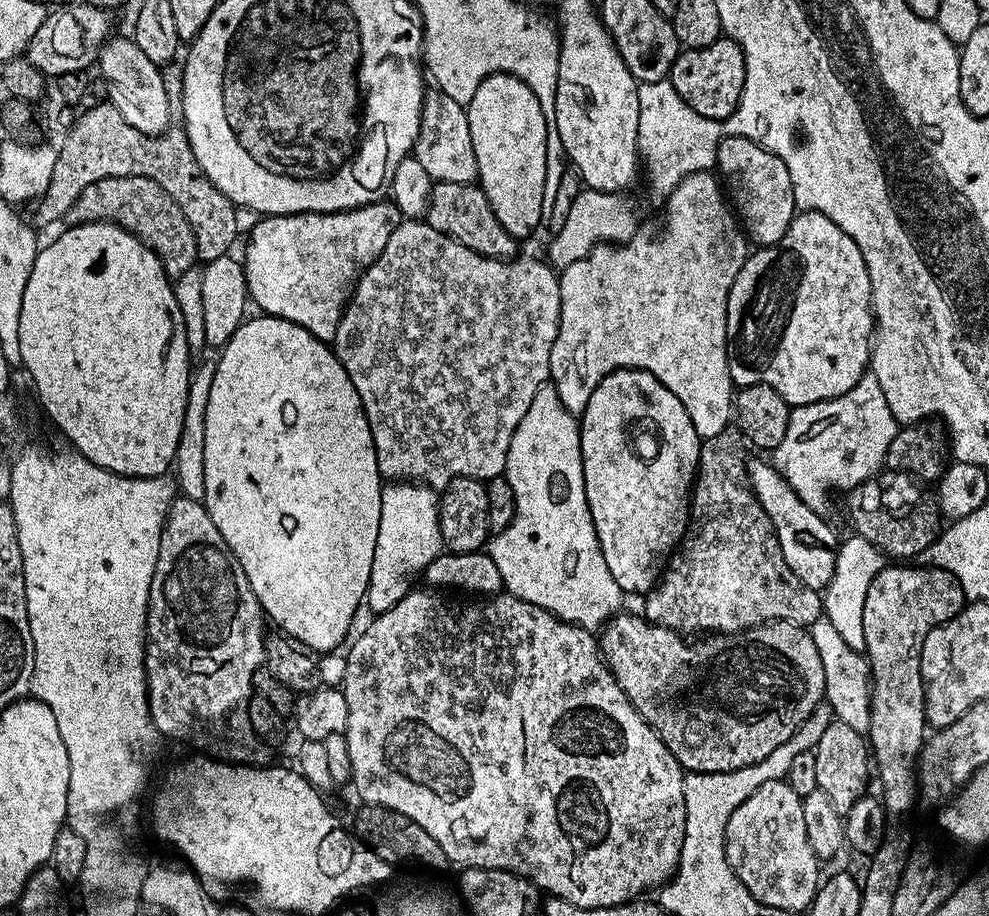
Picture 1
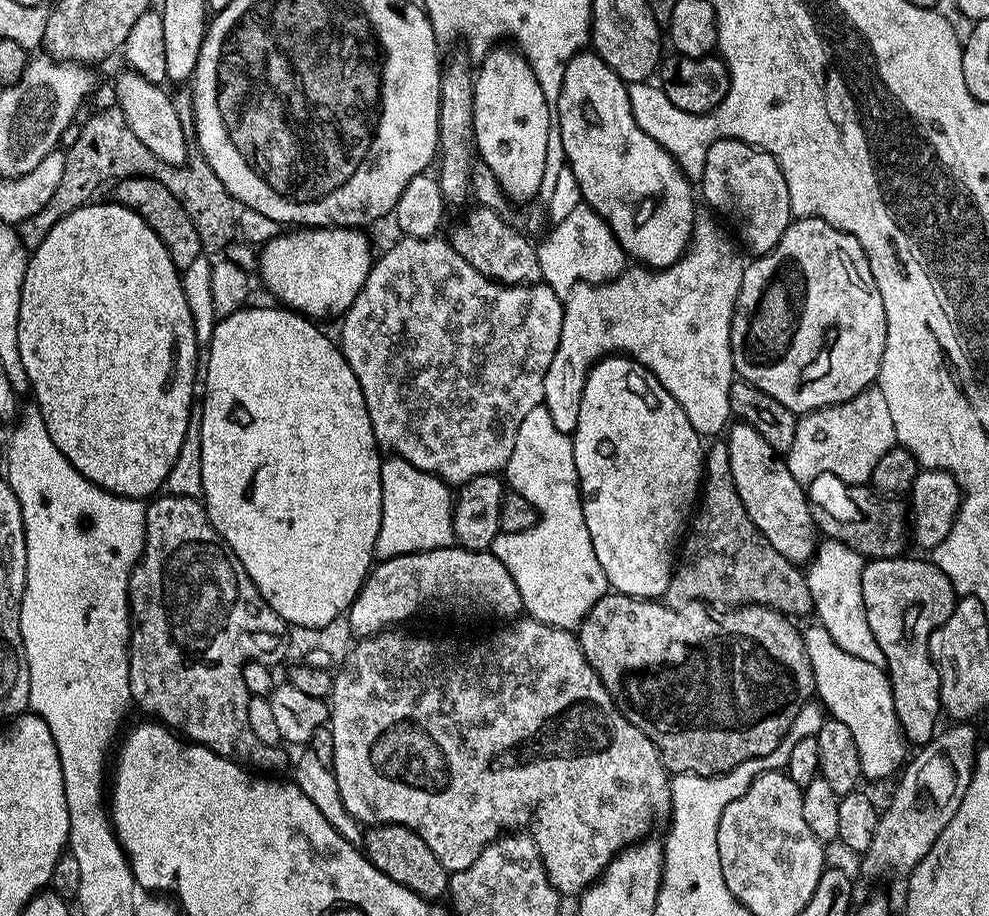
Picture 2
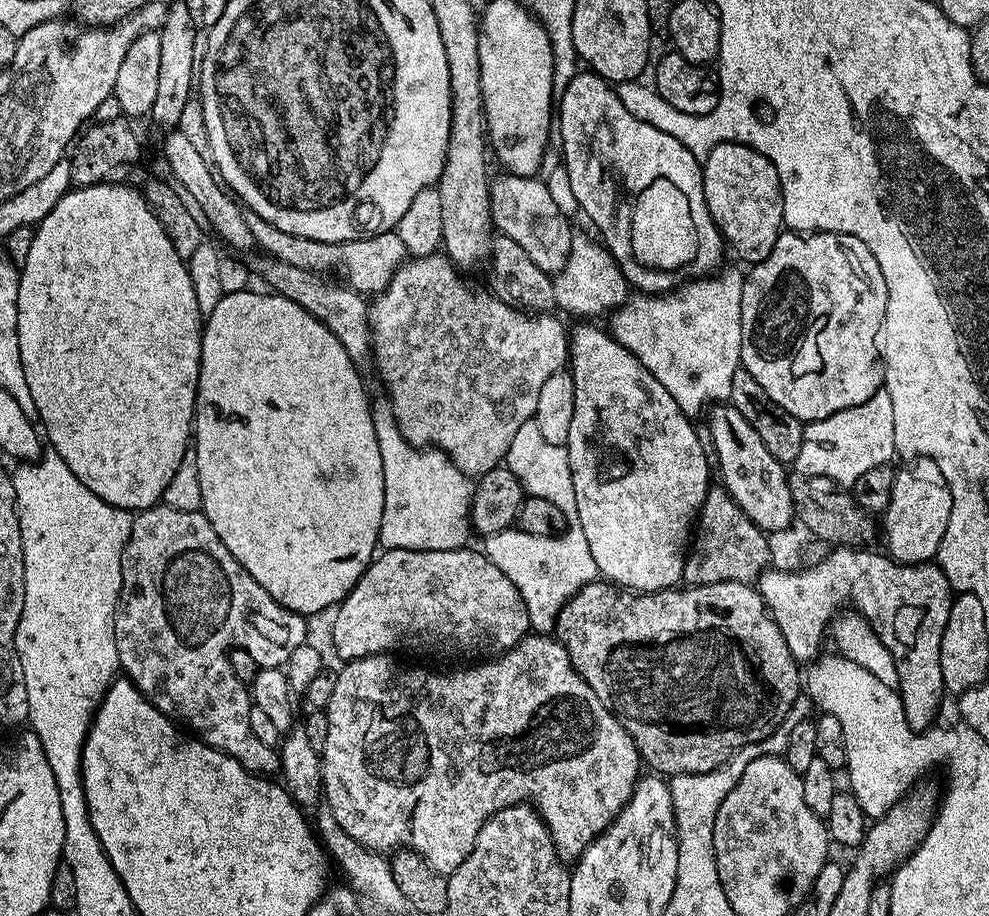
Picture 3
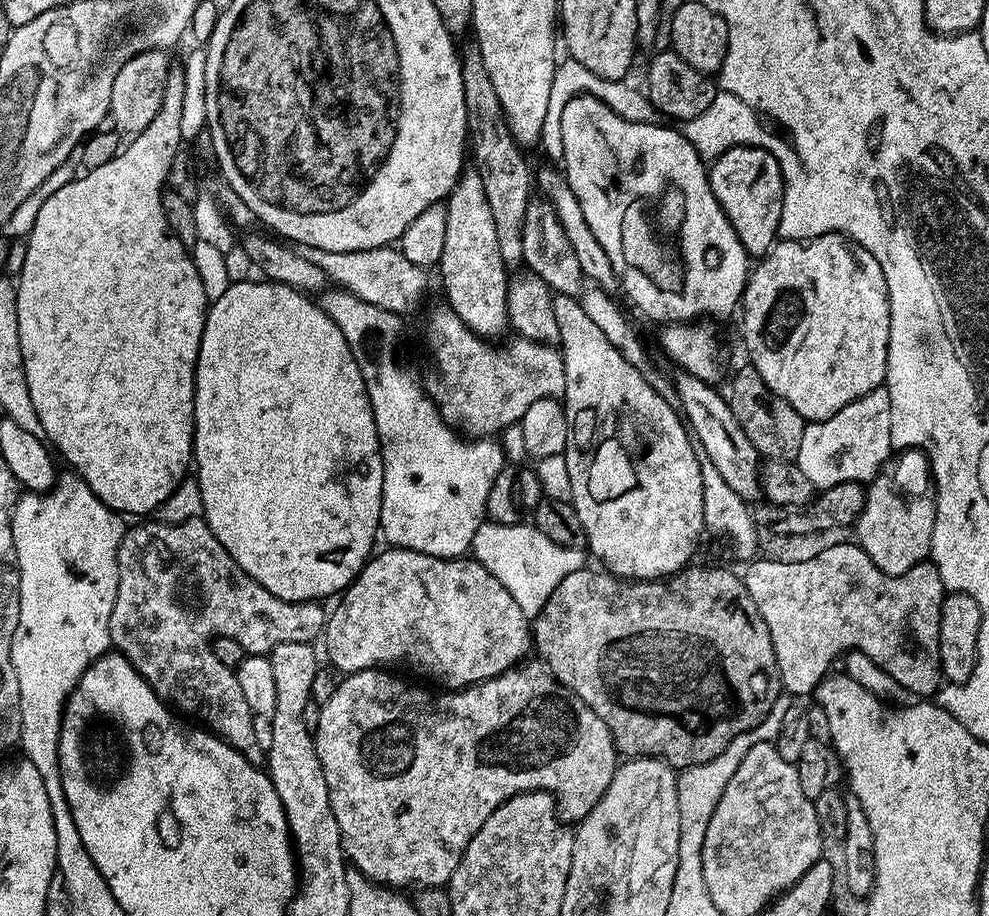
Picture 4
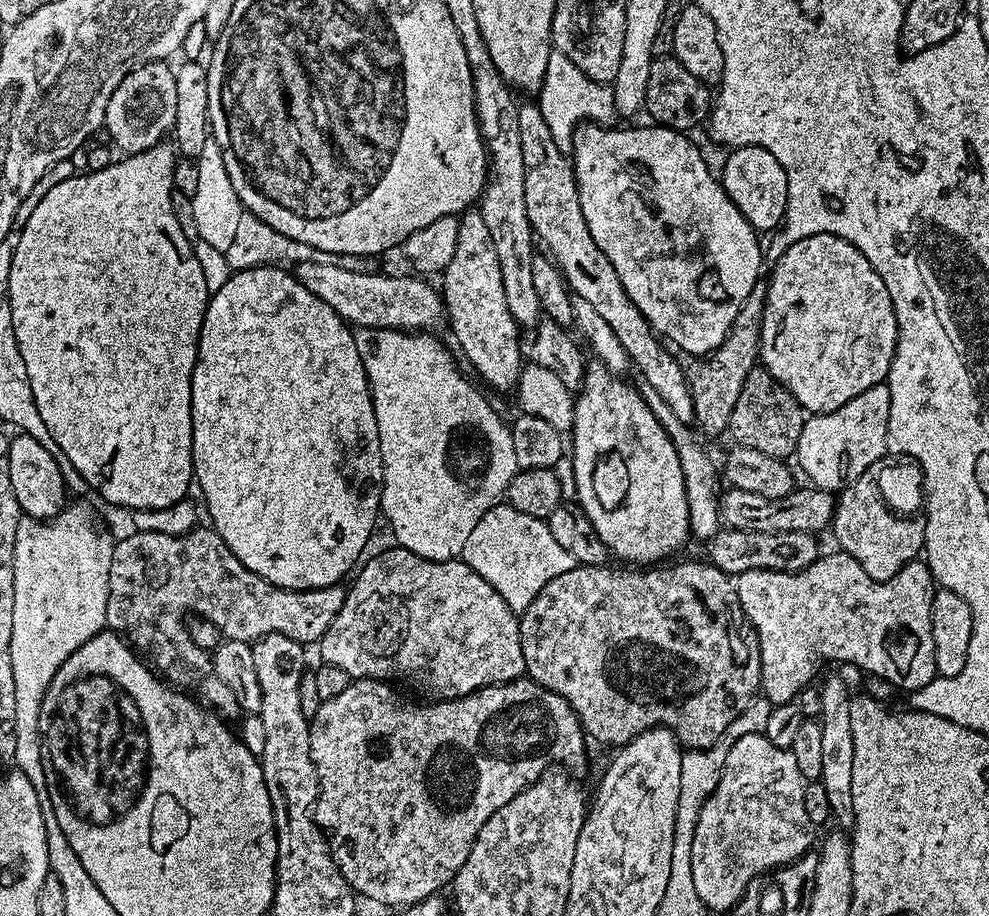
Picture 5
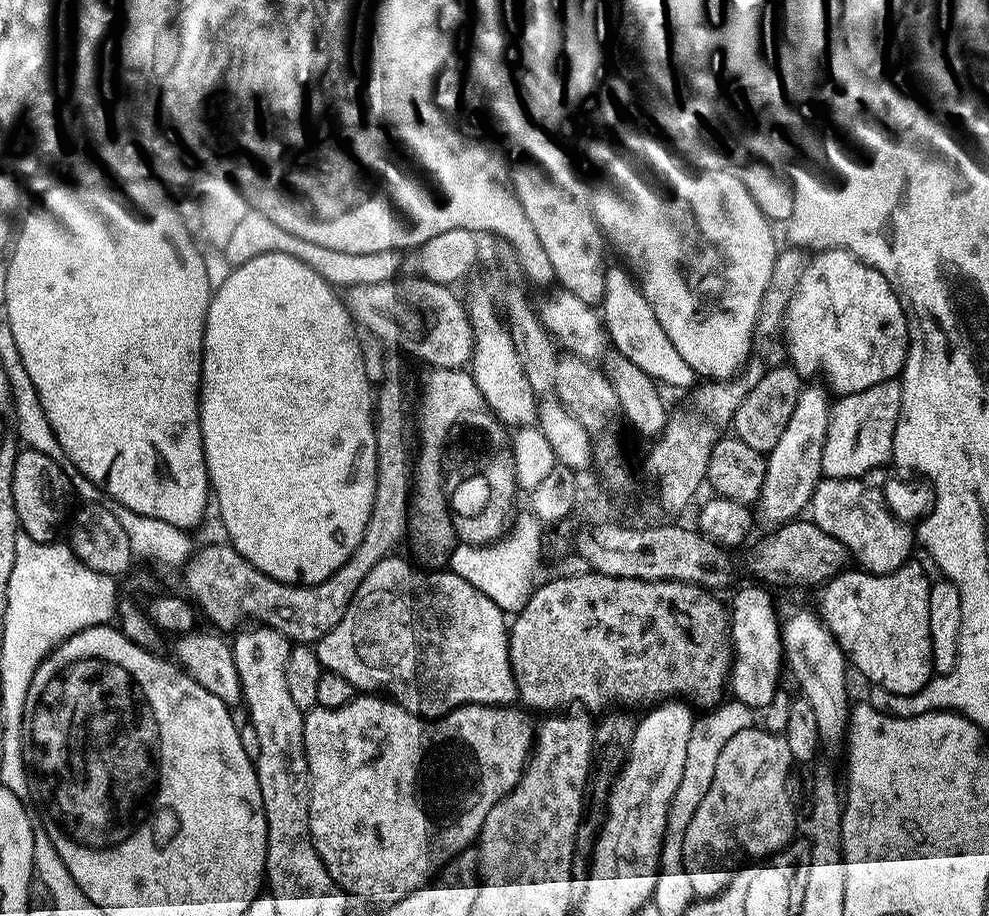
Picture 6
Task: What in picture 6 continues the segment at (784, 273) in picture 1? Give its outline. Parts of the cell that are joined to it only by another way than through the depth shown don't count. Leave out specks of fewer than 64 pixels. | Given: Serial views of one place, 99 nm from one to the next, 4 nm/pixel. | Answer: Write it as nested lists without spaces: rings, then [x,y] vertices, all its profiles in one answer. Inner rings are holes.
[[[826,248],[817,251],[813,256],[816,257],[813,260],[811,257],[805,263],[802,274],[798,278],[796,292],[790,298],[788,309],[784,315],[784,330],[782,335],[784,337],[784,350],[787,363],[801,378],[807,378],[807,376],[814,375],[815,372],[821,372],[825,380],[823,380],[823,383],[833,393],[836,391],[835,395],[837,397],[858,394],[858,390],[870,390],[870,386],[878,386],[878,382],[897,379],[900,373],[904,371],[904,363],[906,362],[906,354],[908,353],[908,319],[900,305],[900,298],[890,286],[890,282],[886,282],[886,278],[882,274],[878,274],[878,270],[874,270],[869,264],[863,264],[855,256],[850,255],[845,248]]]

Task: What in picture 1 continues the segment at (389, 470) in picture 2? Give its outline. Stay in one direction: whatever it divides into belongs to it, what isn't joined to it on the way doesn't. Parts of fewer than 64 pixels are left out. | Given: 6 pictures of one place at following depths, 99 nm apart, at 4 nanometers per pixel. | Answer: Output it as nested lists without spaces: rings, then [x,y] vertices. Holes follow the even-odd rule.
[[[392,482],[383,487],[378,536],[366,597],[366,608],[372,614],[385,612],[396,605],[409,592],[411,584],[408,583],[416,574],[423,573],[443,553],[439,497],[435,489],[415,482]]]

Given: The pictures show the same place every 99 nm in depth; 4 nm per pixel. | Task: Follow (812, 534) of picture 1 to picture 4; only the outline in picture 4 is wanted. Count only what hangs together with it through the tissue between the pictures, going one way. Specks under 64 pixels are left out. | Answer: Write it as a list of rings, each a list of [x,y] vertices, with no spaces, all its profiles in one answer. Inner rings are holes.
[[[677,371],[672,381],[681,402],[681,413],[689,426],[696,432],[710,461],[721,474],[726,485],[748,504],[761,497],[762,458],[746,436],[744,430],[732,414],[727,399],[709,381],[694,377],[689,372]]]

